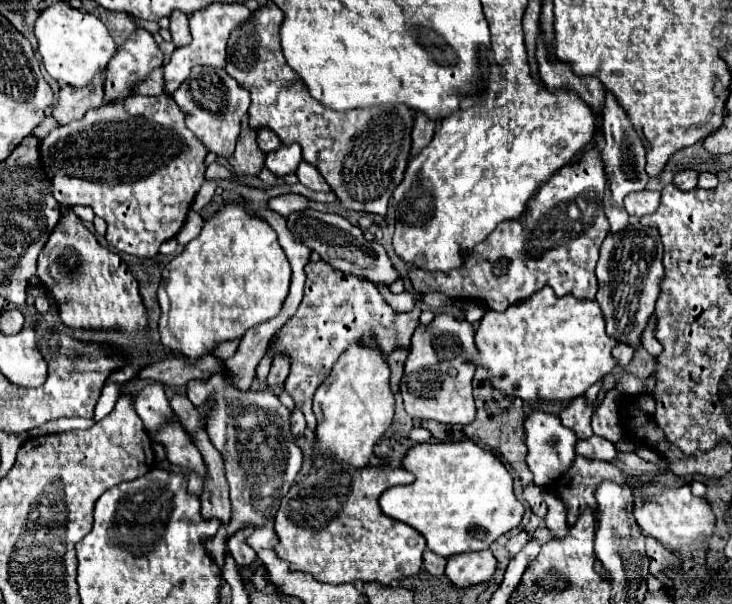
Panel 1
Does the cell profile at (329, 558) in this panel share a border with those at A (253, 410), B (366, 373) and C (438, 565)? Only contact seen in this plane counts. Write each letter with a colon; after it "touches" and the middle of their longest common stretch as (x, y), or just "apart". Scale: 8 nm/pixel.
A: touches (281, 500)
B: touches (347, 464)
C: touches (422, 558)

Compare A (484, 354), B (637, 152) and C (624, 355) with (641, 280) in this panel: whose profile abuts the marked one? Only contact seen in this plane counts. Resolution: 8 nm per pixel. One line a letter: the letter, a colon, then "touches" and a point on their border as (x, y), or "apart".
A: touches (605, 321)
B: touches (619, 229)
C: touches (626, 344)

